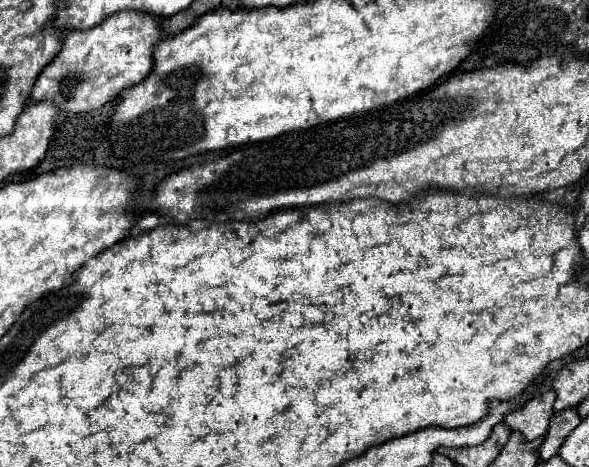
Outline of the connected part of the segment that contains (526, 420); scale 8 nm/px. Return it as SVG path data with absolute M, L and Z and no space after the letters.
M554 391L540 393L540 395L532 397L522 409L512 411L510 417L506 415L504 423L510 429L520 431L528 441L542 437L548 431L550 417L554 413L554 399L556 399Z

